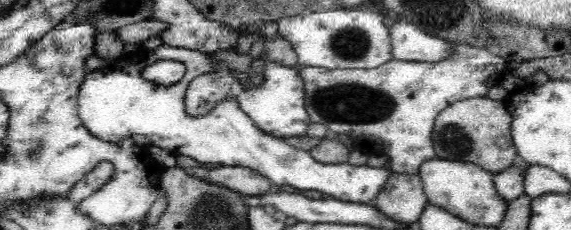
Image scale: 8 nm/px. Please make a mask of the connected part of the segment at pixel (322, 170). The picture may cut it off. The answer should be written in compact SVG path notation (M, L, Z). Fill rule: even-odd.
M159 45L155 51L139 51L135 59L121 59L111 67L87 73L85 83L79 87L79 117L87 131L101 141L121 143L123 137L127 139L139 133L145 135L151 145L167 149L173 155L185 155L199 163L221 163L221 167L249 167L285 189L319 191L323 195L329 195L329 199L333 197L347 203L369 205L373 199L377 199L381 187L389 179L389 171L385 167L377 169L367 165L353 167L349 163L319 163L309 151L289 147L283 139L261 131L257 123L239 109L235 97L225 97L223 103L213 107L203 117L191 117L185 111L185 93L189 89L189 83L213 69L213 57L199 51L169 45ZM157 61L181 63L187 67L187 73L179 83L171 87L151 83L141 75L141 71Z

